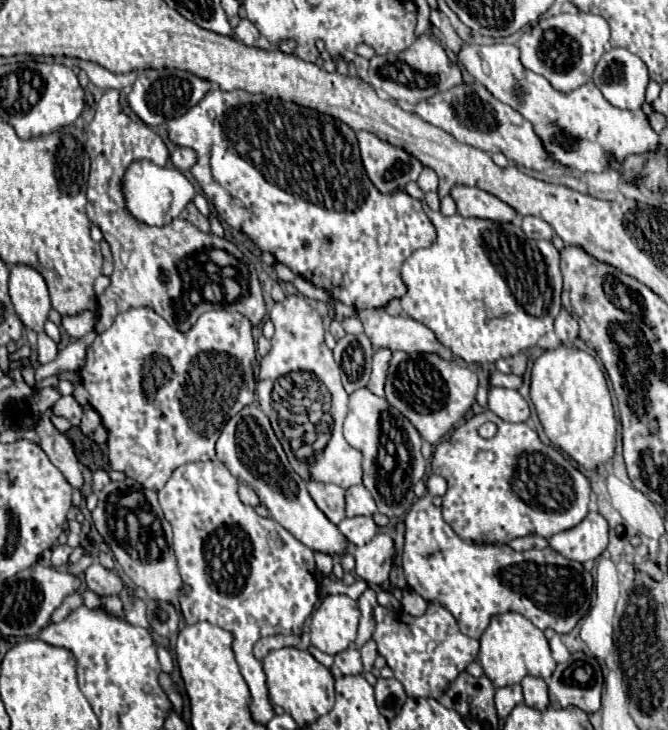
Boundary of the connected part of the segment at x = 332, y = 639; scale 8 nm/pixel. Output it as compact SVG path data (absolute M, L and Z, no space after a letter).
M327 596L313 612L309 624L311 644L327 654L337 654L355 642L361 610L349 596Z

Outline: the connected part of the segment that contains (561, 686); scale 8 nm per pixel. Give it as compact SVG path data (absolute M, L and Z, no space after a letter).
M573 654L567 662L557 664L549 680L549 700L553 708L577 706L593 714L601 706L603 672L593 656Z

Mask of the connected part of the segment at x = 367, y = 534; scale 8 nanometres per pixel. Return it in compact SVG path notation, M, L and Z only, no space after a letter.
M355 516L355 518L345 518L339 524L339 530L353 546L363 546L377 534L377 524L373 522L373 518Z

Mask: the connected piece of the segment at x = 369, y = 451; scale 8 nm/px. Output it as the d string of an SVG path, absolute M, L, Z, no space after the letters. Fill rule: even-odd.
M367 386L349 394L349 412L343 426L345 440L363 454L363 484L377 502L377 510L389 518L401 518L411 508L415 484L425 474L421 456L423 438L415 426L393 408L387 398L375 396Z

